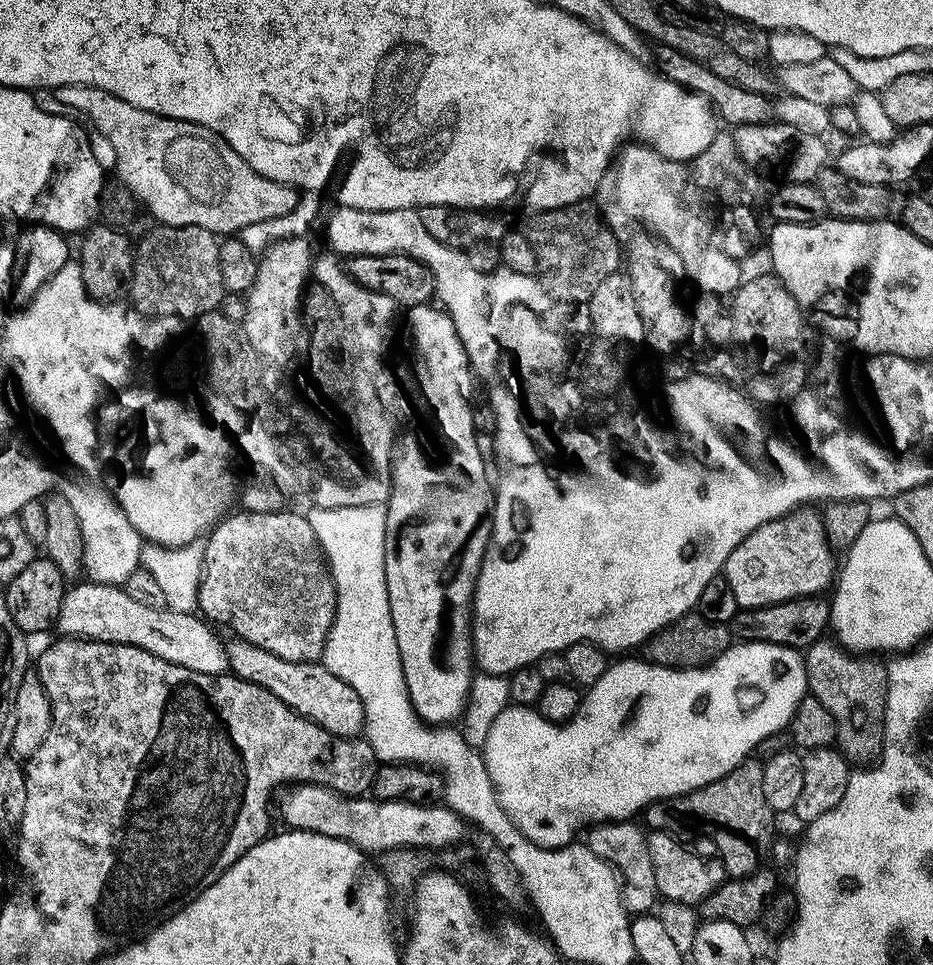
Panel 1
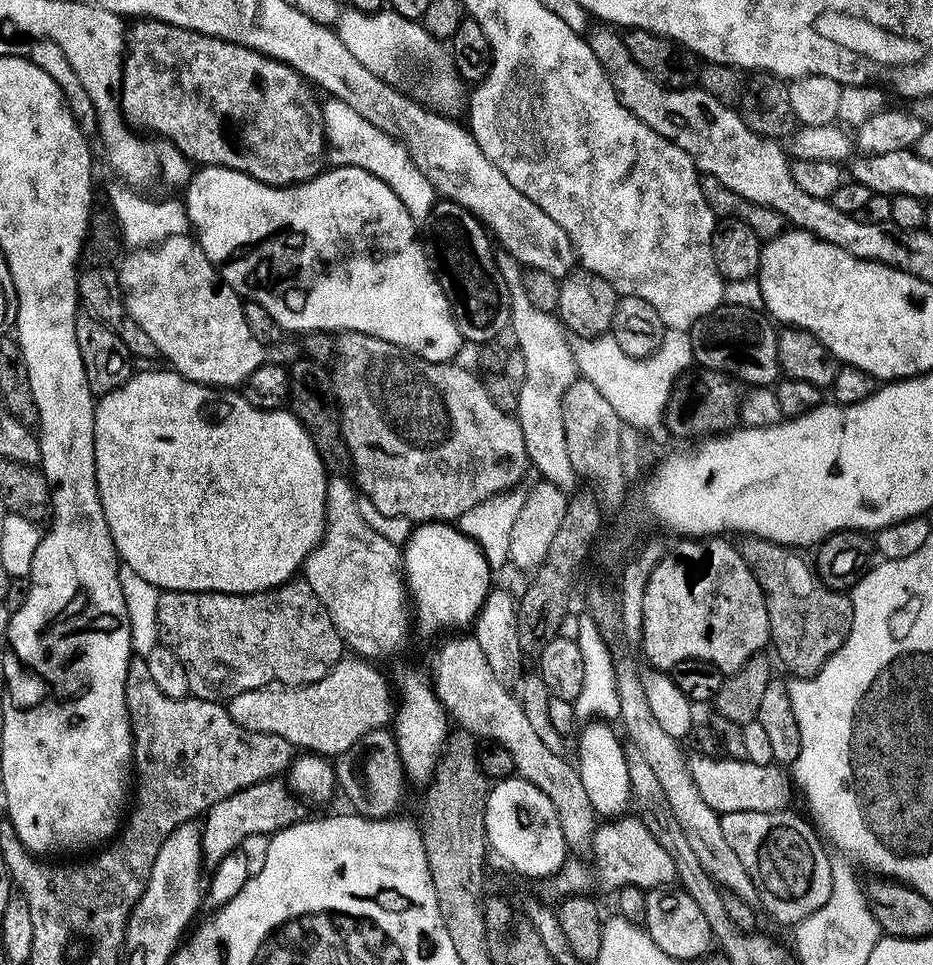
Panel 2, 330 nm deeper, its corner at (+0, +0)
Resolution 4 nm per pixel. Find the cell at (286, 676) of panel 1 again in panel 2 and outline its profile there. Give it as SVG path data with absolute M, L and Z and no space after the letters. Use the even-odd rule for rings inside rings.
M387 727L374 728L363 741L364 753L360 756L360 761L355 760L355 755L344 754L335 761L336 782L339 791L344 791L348 795L350 803L356 807L355 811L365 818L383 820L397 815L396 807L404 800L404 775L406 769L404 763L400 761L400 751L396 745L396 737Z

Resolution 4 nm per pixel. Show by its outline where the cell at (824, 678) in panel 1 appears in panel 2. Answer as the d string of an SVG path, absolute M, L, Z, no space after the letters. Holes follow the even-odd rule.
M748 538L745 544L739 545L741 554L744 555L744 560L752 567L752 573L756 575L756 580L760 583L760 589L764 592L764 601L766 602L766 610L768 611L768 631L770 633L771 643L776 643L776 652L780 655L780 660L789 668L790 671L796 672L792 674L815 674L824 667L824 663L841 648L841 646L848 641L848 634L852 631L852 618L854 615L854 604L851 599L848 600L842 593L836 592L840 590L833 590L829 585L825 584L820 579L815 567L811 563L808 564L799 556L797 549L792 546L785 546L783 544L775 544L772 540L762 540L759 538Z

